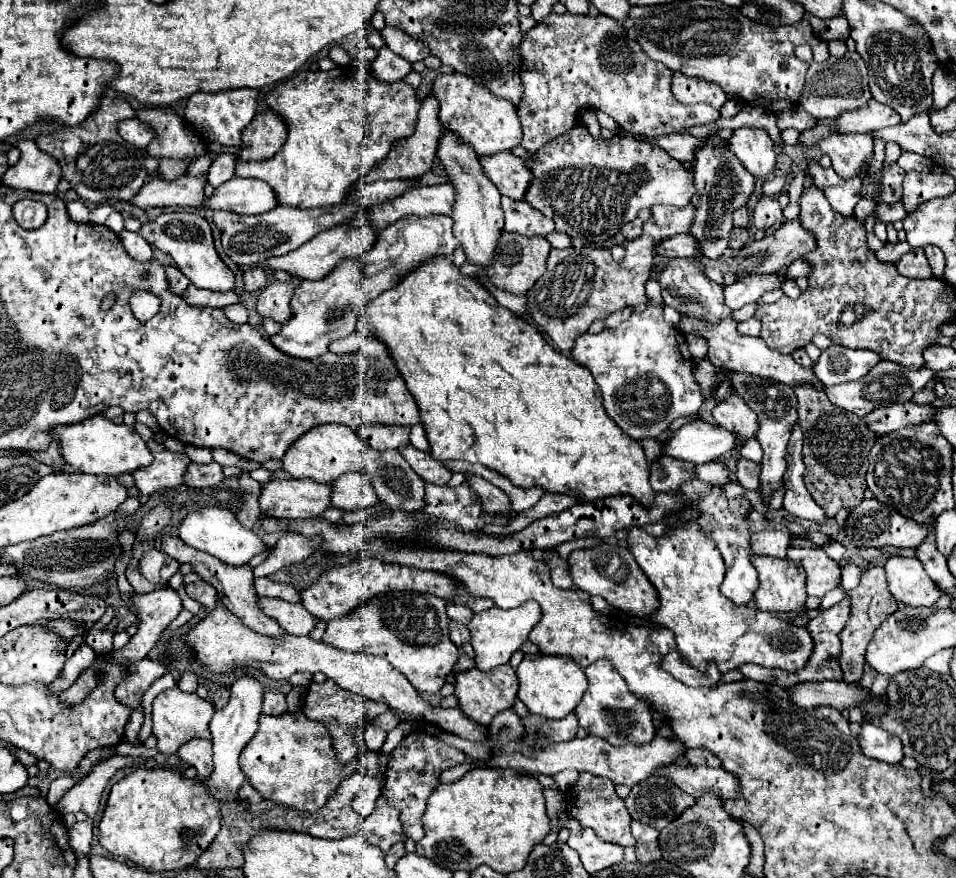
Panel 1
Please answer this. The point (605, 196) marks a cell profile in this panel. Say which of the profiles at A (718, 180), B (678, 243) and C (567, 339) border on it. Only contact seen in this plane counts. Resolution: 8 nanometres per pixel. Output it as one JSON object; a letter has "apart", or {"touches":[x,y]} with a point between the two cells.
{"A":{"touches":[693,185]},"B":"apart","C":{"touches":[670,206]}}

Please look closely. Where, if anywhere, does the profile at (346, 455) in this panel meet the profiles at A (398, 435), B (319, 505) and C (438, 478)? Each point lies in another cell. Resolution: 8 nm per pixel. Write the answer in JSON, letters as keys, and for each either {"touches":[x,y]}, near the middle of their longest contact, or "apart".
{"A":{"touches":[372,447]},"B":{"touches":[311,479]},"C":{"touches":[410,466]}}

